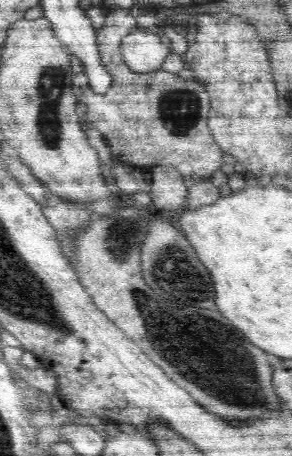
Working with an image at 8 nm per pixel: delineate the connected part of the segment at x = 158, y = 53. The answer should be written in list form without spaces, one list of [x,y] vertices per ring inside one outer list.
[[[138,27],[123,37],[120,45],[125,64],[138,74],[162,69],[169,52],[169,46],[160,40],[160,36]]]

